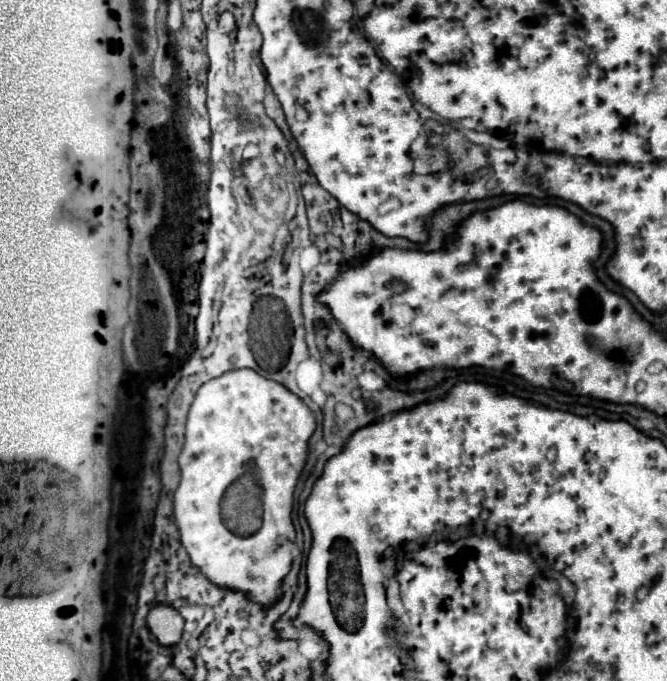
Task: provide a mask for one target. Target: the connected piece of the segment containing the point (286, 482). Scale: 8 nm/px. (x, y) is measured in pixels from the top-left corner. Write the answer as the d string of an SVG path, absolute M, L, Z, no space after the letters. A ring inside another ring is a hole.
M230 370L202 384L188 412L186 440L178 458L182 480L174 492L174 522L182 534L180 542L186 548L192 566L200 568L200 572L210 582L220 588L246 592L250 600L256 600L264 608L280 600L282 586L284 586L284 580L274 578L272 562L276 562L276 570L280 564L280 574L286 574L292 568L292 546L296 540L296 530L292 524L294 490L302 474L302 468L306 464L308 440L314 434L314 430L316 430L314 414L302 402L302 398L292 394L282 384L274 380L266 380L254 370ZM250 462L254 463L255 470L260 472L258 483L264 494L262 501L264 522L256 534L240 537L226 530L224 524L220 524L220 496L224 494L224 488L228 488L236 480L236 476L241 476L248 470Z

